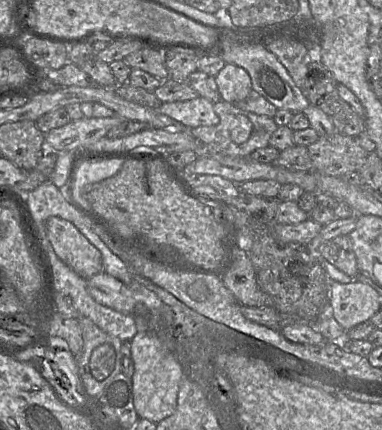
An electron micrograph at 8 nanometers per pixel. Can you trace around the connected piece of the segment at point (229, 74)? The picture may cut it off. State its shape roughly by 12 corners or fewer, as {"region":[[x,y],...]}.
{"region":[[227,64],[215,76],[221,100],[237,103],[253,90],[246,70]]}

